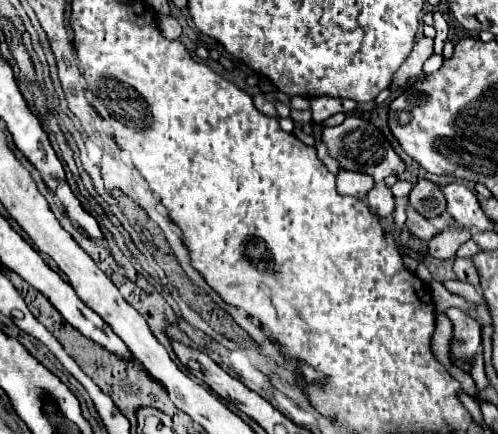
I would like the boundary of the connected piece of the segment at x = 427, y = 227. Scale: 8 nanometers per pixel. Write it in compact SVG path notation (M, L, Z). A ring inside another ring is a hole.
M407 204L407 222L405 222L407 226L409 226L409 230L417 236L417 238L421 238L421 240L425 240L425 242L429 242L435 234L439 234L439 228L437 226L433 226L427 218L423 218L419 212L415 212L409 204Z

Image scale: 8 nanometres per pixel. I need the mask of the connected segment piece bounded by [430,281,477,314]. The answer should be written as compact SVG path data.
M433 281L430 283L435 312L445 313L450 307L462 308L463 311L475 310L477 304L469 302L463 297L449 292L442 283Z

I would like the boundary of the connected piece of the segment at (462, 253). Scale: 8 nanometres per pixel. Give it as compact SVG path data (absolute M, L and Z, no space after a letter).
M467 240L467 242L463 242L463 244L459 247L456 257L471 258L471 256L473 256L473 254L477 254L477 252L481 252L481 248L479 248L473 240Z

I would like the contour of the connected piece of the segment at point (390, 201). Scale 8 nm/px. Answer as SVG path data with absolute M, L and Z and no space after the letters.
M375 184L367 194L367 202L377 216L391 216L395 210L395 198L385 184Z

